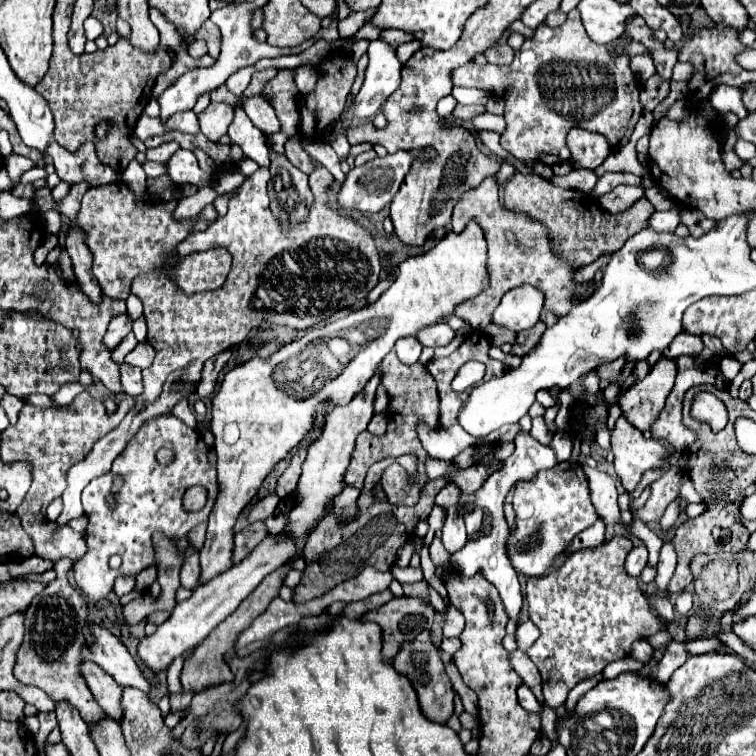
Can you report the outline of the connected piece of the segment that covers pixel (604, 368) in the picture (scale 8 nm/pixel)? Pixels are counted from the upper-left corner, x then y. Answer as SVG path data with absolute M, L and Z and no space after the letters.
M618 357L618 361L610 361L600 365L600 369L594 369L594 373L600 377L600 381L610 381L610 383L620 383L620 375L626 367L624 357Z

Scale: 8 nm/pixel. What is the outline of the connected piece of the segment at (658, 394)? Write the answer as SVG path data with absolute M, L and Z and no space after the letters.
M662 357L642 381L638 381L620 397L618 403L622 409L622 417L628 417L628 421L632 421L636 429L648 433L650 425L656 421L660 409L664 407L668 393L672 391L674 377L674 359Z

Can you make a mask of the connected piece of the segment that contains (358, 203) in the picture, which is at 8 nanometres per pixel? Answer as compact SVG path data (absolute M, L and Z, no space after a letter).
M398 151L394 155L386 155L386 157L376 157L374 161L368 161L364 163L362 167L354 167L342 189L340 189L340 209L344 211L352 211L352 209L358 209L358 211L364 211L364 213L376 213L380 211L384 205L388 205L392 201L392 197L398 193L400 189L400 183L404 181L404 175L408 173L412 161L416 159L418 155L416 153L408 153L408 151Z

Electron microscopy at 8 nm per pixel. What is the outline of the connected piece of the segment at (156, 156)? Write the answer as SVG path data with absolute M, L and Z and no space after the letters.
M176 141L164 143L156 149L146 149L146 159L144 161L168 161L178 149L180 149L180 145Z

